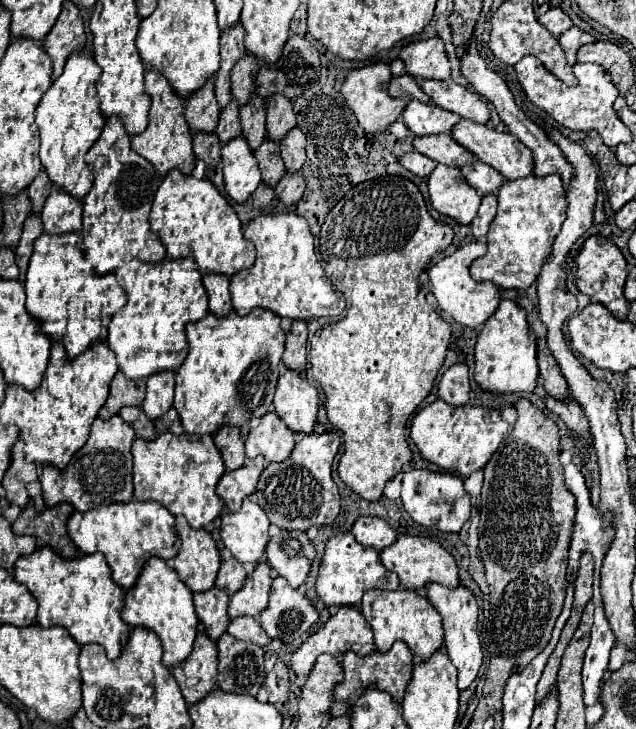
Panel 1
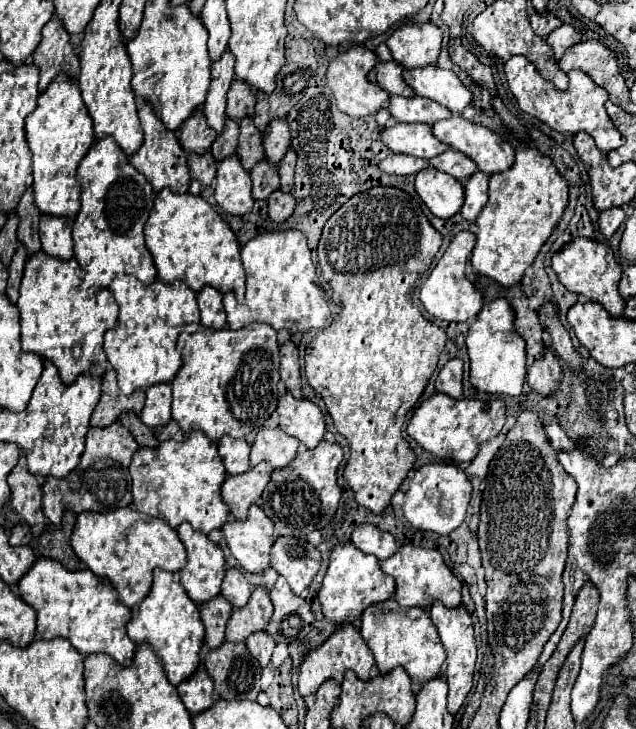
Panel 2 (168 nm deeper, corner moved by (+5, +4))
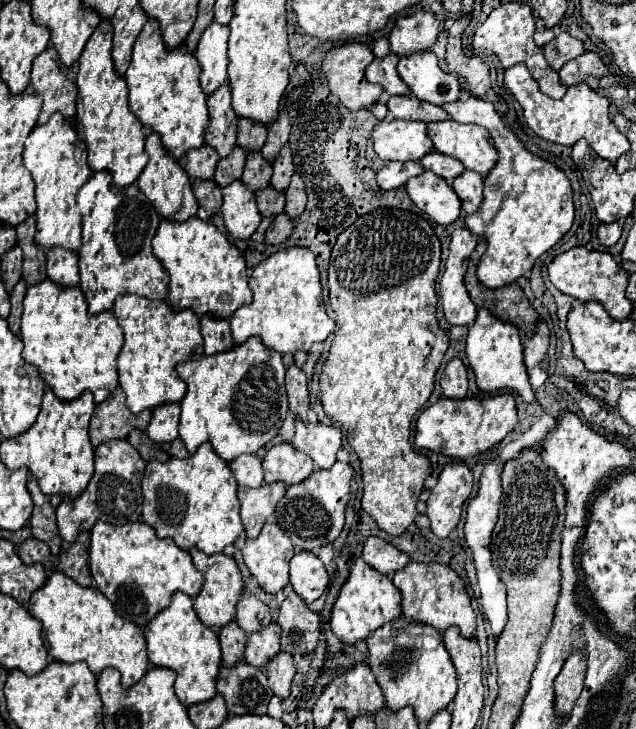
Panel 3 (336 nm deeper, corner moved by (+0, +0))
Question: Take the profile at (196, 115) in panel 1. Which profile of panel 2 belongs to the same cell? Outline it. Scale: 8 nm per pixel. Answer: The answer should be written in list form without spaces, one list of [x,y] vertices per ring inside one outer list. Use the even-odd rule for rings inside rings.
[[[196,108],[194,114],[178,130],[180,130],[180,144],[188,152],[198,154],[206,152],[216,138],[216,132],[208,126],[202,108]]]

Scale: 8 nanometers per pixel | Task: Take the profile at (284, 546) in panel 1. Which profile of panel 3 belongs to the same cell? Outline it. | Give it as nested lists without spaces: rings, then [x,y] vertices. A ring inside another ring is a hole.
[[[299,552],[291,558],[291,586],[307,604],[313,604],[325,592],[327,584],[327,570],[315,554]]]

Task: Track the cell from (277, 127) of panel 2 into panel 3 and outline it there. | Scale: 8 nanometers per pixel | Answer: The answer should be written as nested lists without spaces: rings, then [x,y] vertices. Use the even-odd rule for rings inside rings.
[[[283,148],[279,152],[279,156],[273,162],[273,178],[271,178],[271,186],[279,192],[285,192],[289,188],[291,176],[293,176],[295,168],[293,168],[293,158],[291,158],[291,150]]]

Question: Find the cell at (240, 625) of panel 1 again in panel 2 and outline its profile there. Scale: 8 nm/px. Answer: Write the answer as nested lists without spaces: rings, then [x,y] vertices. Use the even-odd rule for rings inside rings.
[[[254,632],[254,636],[248,636],[248,638],[246,638],[246,646],[248,646],[250,654],[252,654],[262,666],[266,666],[266,664],[270,662],[274,644],[276,644],[276,642],[274,642],[266,632]]]

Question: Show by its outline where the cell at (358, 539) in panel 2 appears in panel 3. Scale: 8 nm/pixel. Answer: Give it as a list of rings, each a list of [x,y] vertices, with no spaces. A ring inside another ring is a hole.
[[[371,536],[367,542],[365,542],[365,548],[363,548],[363,560],[375,568],[377,572],[389,576],[393,572],[397,572],[399,568],[405,568],[409,564],[409,556],[399,552],[395,546],[391,546],[389,542],[381,540],[381,538],[375,538]]]

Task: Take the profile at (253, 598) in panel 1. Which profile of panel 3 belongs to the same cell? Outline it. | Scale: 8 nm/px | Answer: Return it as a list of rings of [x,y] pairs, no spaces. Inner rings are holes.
[[[273,622],[267,628],[249,636],[247,650],[245,650],[245,662],[259,670],[265,670],[267,662],[271,658],[275,658],[279,652],[281,652],[279,626],[277,626],[277,622]]]

